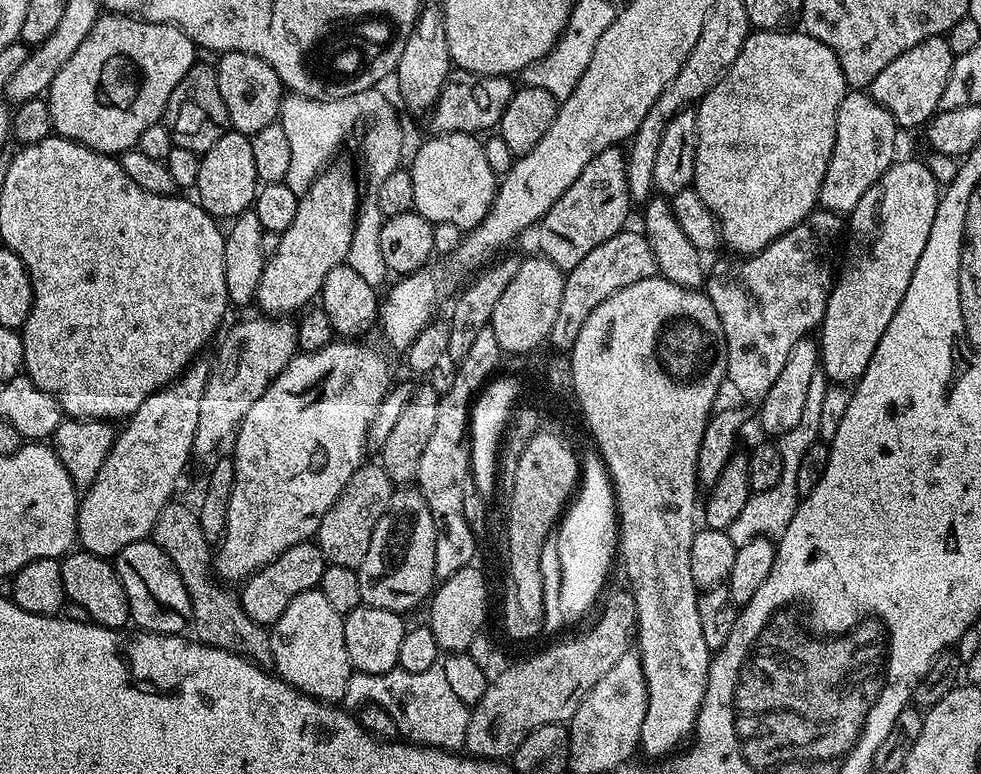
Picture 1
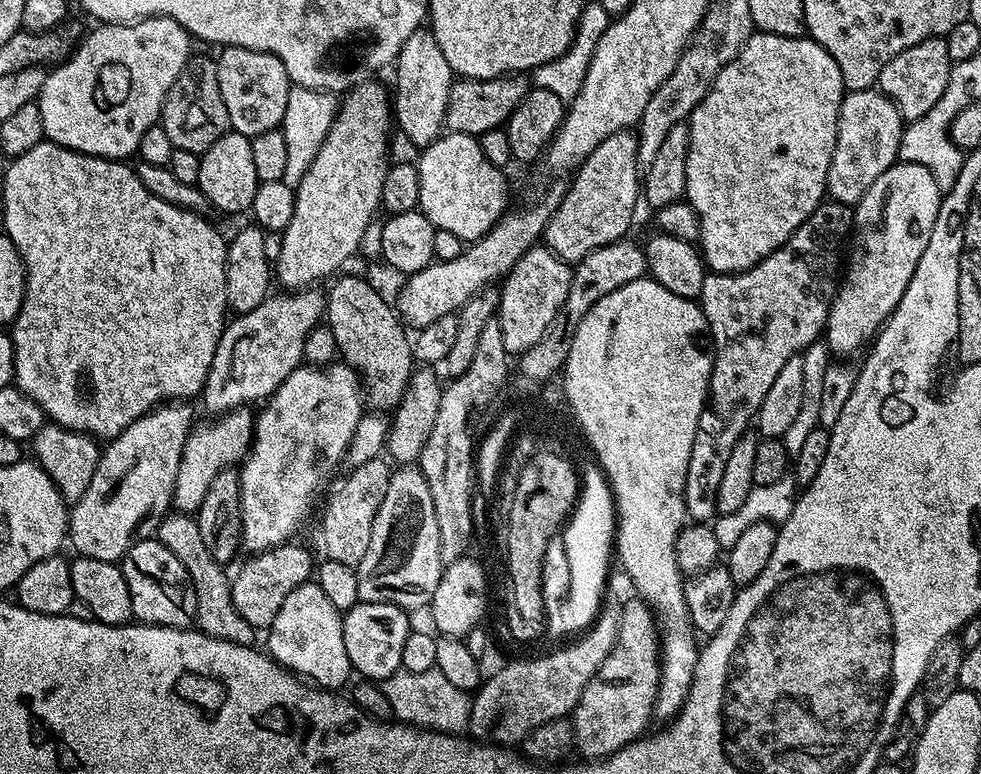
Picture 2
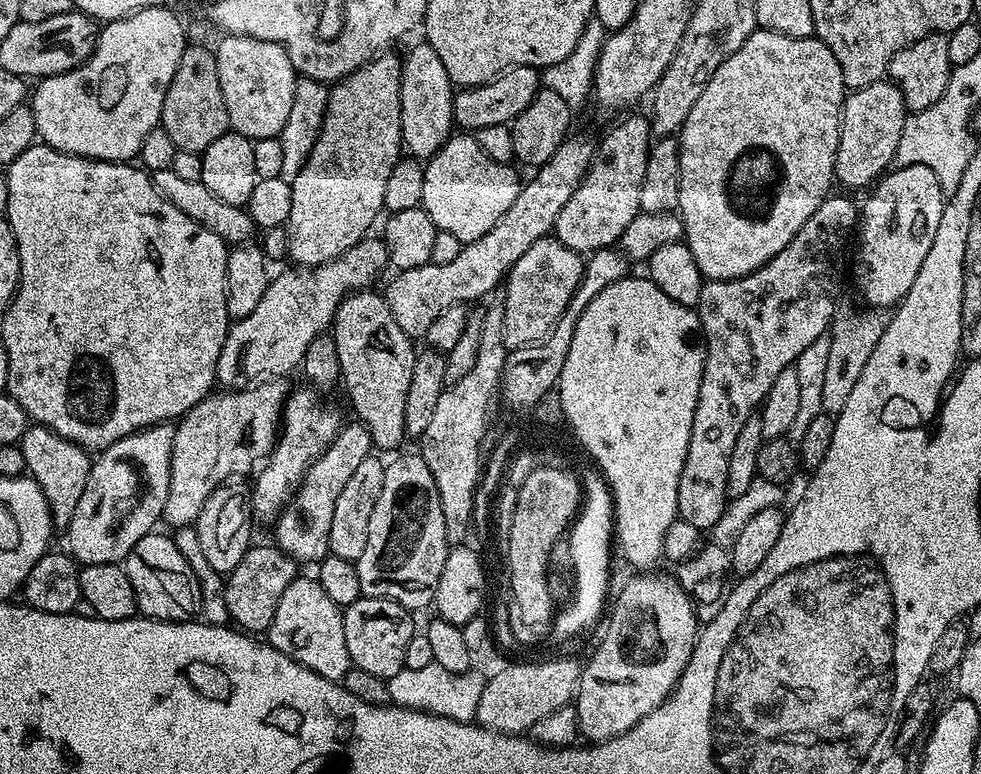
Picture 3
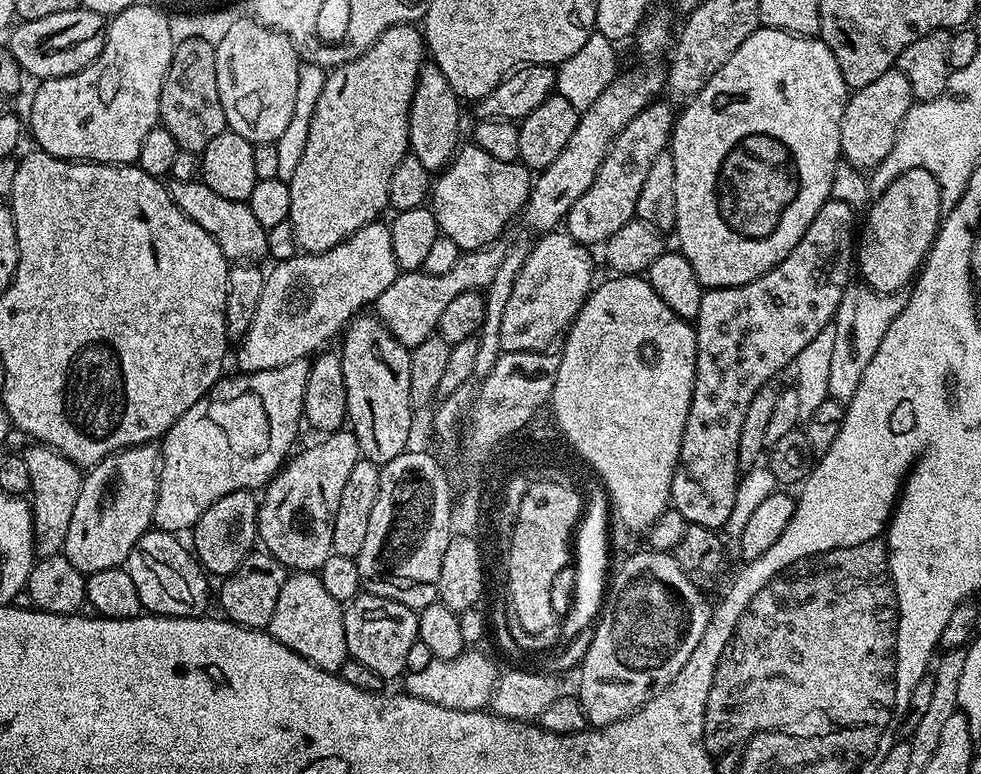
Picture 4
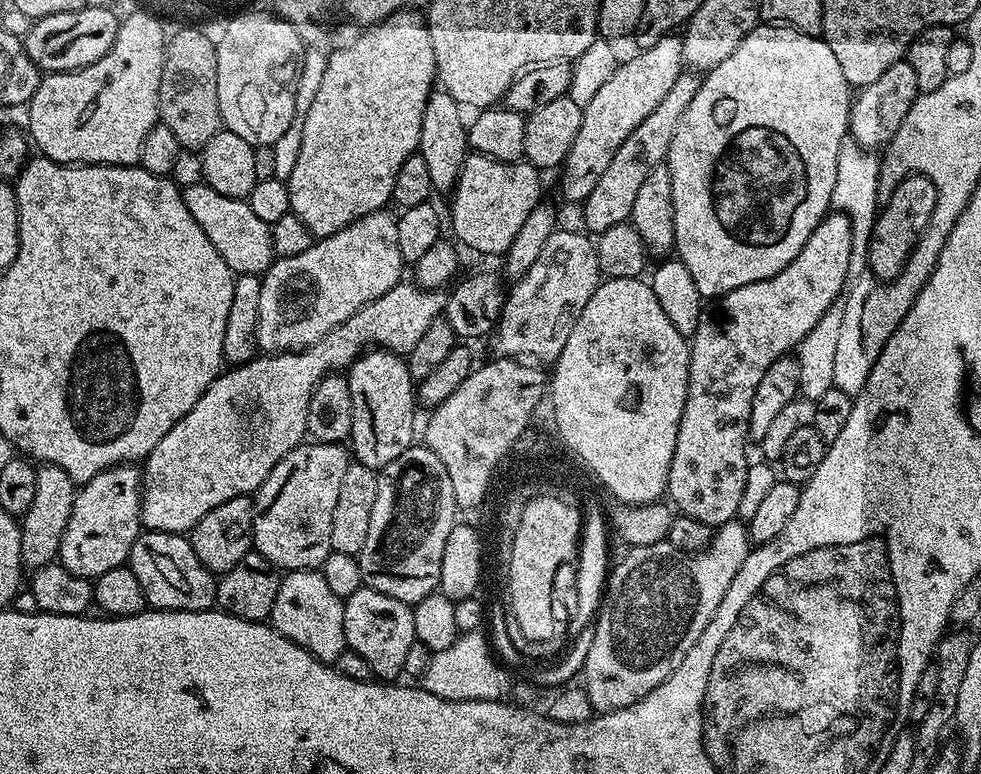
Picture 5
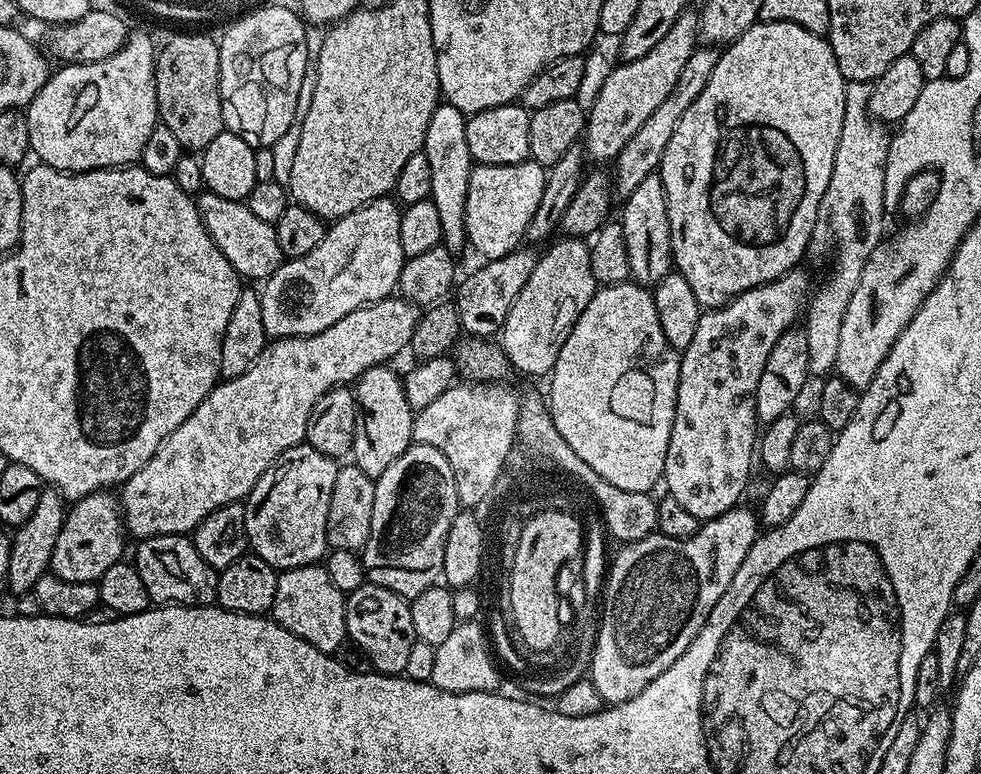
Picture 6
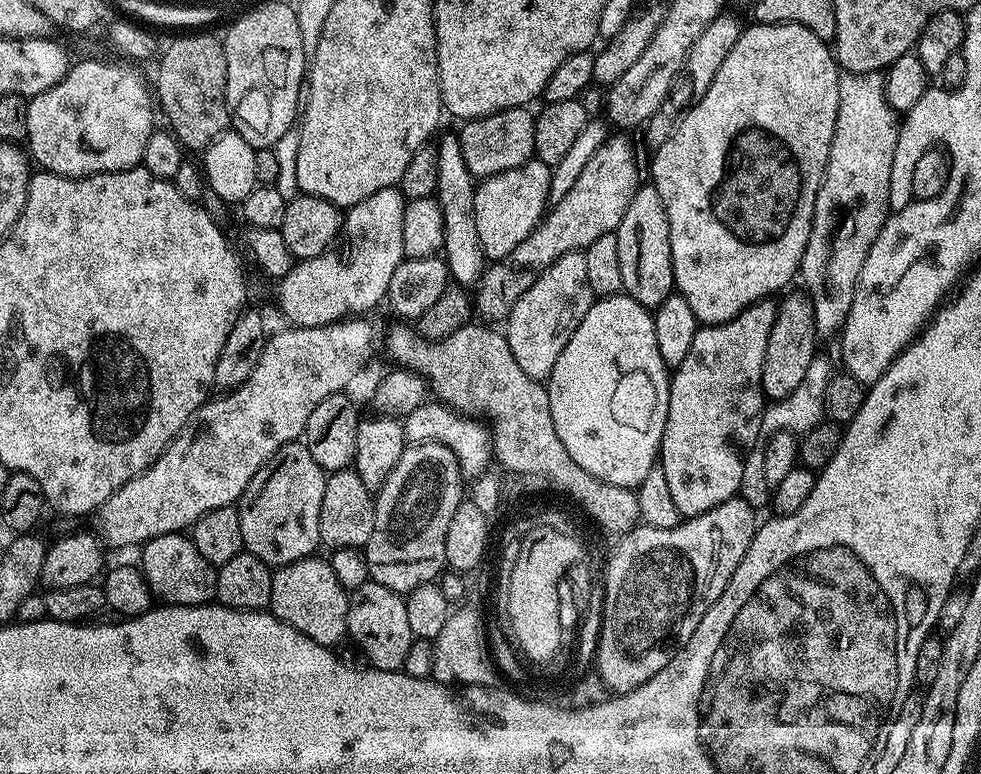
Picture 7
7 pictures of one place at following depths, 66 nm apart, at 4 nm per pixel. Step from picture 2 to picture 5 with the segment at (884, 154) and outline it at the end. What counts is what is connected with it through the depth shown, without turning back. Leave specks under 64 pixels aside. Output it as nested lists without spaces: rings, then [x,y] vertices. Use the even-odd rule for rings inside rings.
[[[908,59],[894,62],[875,82],[870,82],[855,93],[848,119],[850,139],[861,148],[883,149],[892,141],[898,126],[902,126],[902,118],[906,118],[906,113],[909,112],[910,106],[914,106],[919,95],[920,87]]]

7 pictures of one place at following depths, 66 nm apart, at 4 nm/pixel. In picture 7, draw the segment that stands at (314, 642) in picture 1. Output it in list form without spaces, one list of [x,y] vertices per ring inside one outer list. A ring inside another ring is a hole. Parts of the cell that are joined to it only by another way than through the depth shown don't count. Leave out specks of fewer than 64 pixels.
[[[313,554],[306,560],[277,567],[272,573],[272,589],[270,590],[270,611],[282,622],[294,626],[306,638],[314,638],[314,642],[325,646],[336,646],[348,636],[348,597],[349,593],[334,578],[334,570],[327,559],[319,560]]]

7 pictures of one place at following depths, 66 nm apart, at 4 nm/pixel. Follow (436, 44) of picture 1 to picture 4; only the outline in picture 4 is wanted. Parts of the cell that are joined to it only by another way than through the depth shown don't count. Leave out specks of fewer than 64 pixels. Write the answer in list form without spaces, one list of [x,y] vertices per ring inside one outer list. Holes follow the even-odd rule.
[[[425,63],[416,79],[410,102],[408,146],[411,155],[416,156],[418,162],[422,162],[422,166],[426,166],[430,173],[443,172],[452,163],[452,158],[458,151],[458,145],[461,143],[460,107],[461,101],[450,86],[450,82],[446,82],[446,74],[442,74],[442,70],[438,70],[435,64]]]

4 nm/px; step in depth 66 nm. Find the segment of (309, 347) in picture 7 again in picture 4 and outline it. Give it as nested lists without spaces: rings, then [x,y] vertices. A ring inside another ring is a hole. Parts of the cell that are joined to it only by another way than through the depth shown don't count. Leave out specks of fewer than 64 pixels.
[[[500,246],[479,248],[477,252],[464,252],[458,262],[446,274],[430,274],[423,270],[418,272],[400,272],[382,290],[382,294],[374,305],[375,315],[379,316],[384,326],[402,342],[402,346],[408,349],[417,348],[426,338],[437,331],[442,310],[446,310],[453,298],[463,292],[479,292],[487,289],[488,284],[494,278],[494,270],[502,262],[505,249]],[[302,359],[286,362],[286,366],[270,370],[225,375],[208,393],[198,398],[198,402],[194,402],[194,406],[190,406],[190,410],[178,418],[178,422],[174,422],[159,445],[160,481],[152,515],[152,523],[159,531],[187,533],[198,522],[198,518],[206,514],[208,507],[218,502],[218,498],[235,492],[263,489],[284,467],[293,451],[292,443],[296,440],[300,424],[302,428],[308,365],[309,361]]]

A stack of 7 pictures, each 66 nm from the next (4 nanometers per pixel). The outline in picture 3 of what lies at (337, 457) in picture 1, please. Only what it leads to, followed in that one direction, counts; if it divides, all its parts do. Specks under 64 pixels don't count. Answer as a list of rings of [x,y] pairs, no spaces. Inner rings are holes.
[[[304,388],[298,389],[297,392],[295,389],[284,401],[284,414],[276,438],[276,447],[255,473],[256,481],[251,481],[253,521],[260,523],[261,520],[268,525],[275,521],[285,504],[292,499],[293,492],[299,488],[304,472],[335,442],[337,434],[340,433],[342,419],[340,420],[339,414],[334,409],[327,408],[315,391]]]

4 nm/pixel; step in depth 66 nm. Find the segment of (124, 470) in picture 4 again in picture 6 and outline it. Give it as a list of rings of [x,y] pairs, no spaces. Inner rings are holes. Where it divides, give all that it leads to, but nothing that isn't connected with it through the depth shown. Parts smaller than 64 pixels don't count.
[[[108,490],[90,494],[67,509],[62,534],[54,542],[50,570],[58,578],[66,578],[66,582],[99,582],[110,566],[121,563],[124,540],[126,529],[119,499]]]

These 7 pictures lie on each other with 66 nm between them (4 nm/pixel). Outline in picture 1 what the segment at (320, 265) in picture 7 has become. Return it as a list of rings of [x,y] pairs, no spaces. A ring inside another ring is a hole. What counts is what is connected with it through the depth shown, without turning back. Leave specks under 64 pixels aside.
[[[260,319],[264,320],[244,320],[234,325],[224,336],[216,352],[216,361],[211,361],[192,447],[197,457],[208,456],[223,440],[233,439],[242,418],[246,418],[246,410],[262,398],[274,378],[278,378],[280,371],[297,355],[296,325],[291,319]]]

